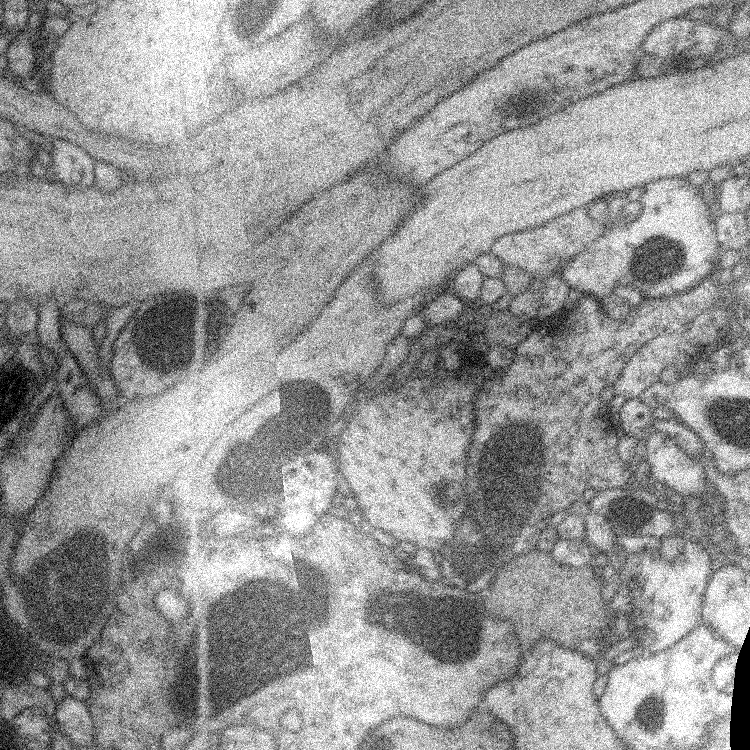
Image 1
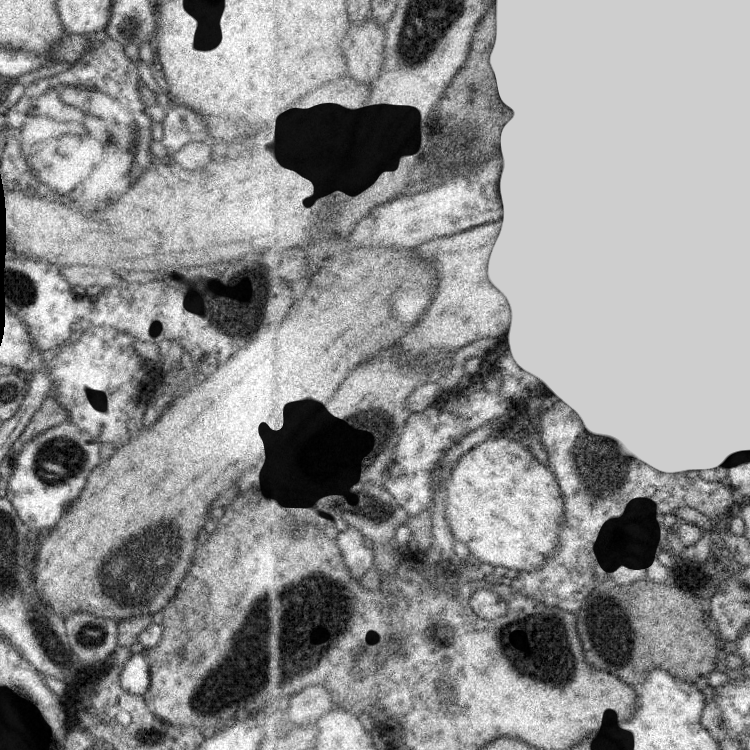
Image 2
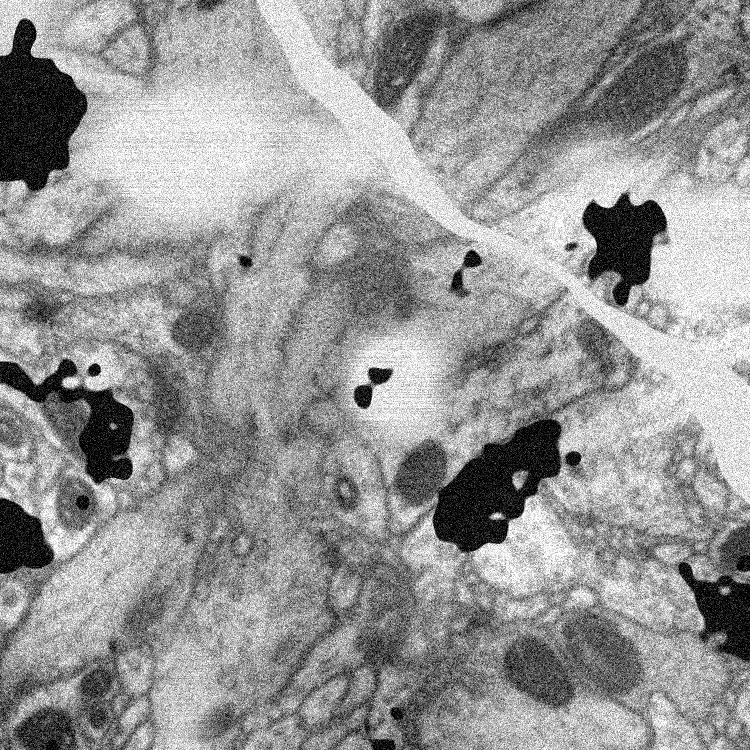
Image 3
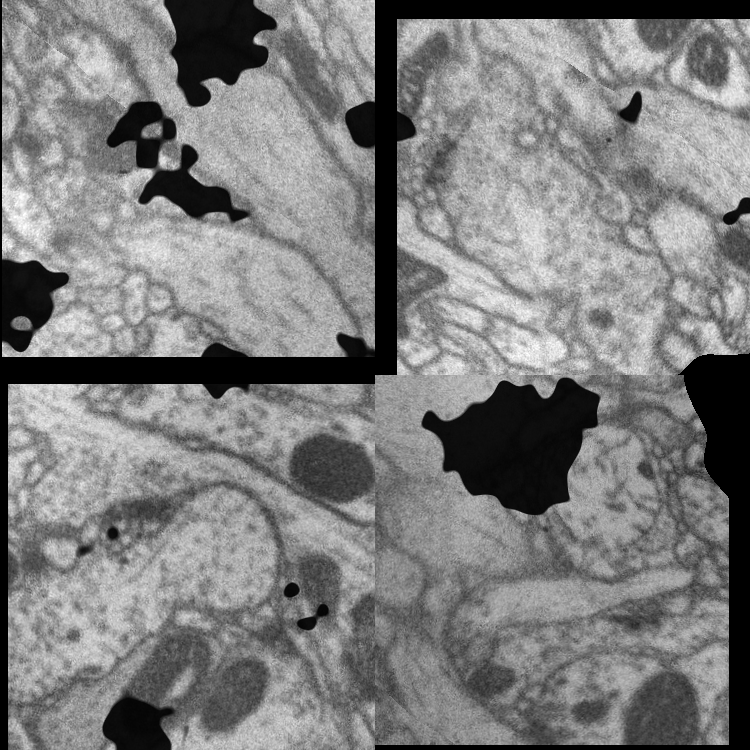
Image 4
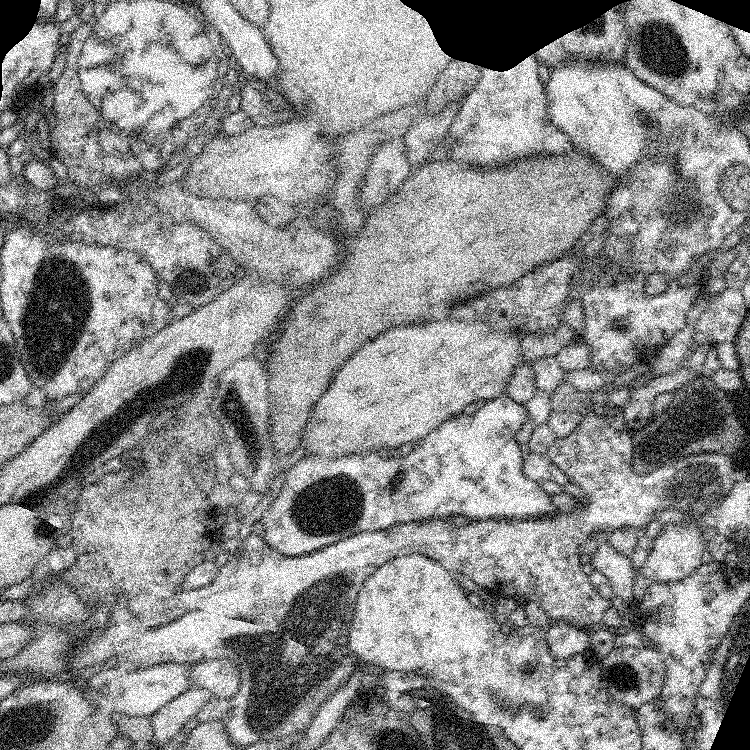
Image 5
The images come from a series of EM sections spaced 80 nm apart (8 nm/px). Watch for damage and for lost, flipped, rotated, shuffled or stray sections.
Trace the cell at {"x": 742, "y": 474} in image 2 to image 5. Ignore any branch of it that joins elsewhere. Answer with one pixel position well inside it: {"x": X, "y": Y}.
{"x": 606, "y": 561}

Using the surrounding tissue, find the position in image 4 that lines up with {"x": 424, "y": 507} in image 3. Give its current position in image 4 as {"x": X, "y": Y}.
{"x": 334, "y": 502}

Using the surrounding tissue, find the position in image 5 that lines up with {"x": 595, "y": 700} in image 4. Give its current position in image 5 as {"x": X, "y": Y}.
{"x": 106, "y": 295}

